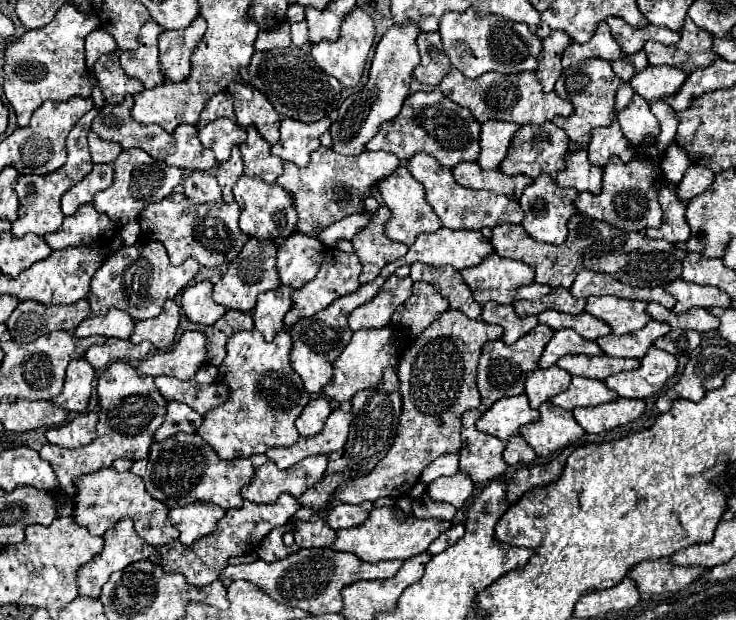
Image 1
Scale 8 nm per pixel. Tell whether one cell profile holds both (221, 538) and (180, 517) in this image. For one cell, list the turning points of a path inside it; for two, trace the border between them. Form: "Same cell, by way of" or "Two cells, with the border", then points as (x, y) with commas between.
Two cells, with the border (179, 539), (181, 544), (190, 546), (195, 543), (195, 540), (212, 534), (218, 528), (219, 520), (223, 519), (226, 511)

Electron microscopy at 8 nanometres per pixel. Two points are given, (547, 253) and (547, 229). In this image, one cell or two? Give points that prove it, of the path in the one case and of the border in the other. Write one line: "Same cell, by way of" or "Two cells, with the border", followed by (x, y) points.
Two cells, with the border (520, 225), (537, 242), (561, 245), (568, 236), (569, 220), (578, 213)

